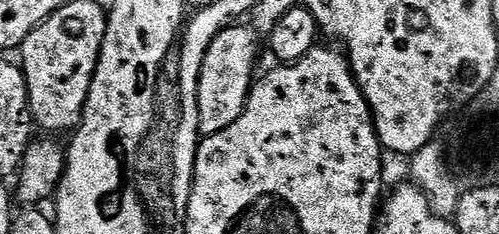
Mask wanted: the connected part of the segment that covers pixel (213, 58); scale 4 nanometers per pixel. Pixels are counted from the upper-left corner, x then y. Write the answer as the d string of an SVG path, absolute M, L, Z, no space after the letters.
M231 25L225 27L216 38L208 45L206 56L202 62L200 69L200 77L198 78L198 129L203 136L211 135L212 133L220 133L220 129L228 129L228 125L232 125L232 121L236 121L236 117L240 117L240 113L246 104L246 96L249 95L252 84L255 82L256 74L254 75L254 66L258 63L258 35L250 27L238 27L242 25Z

